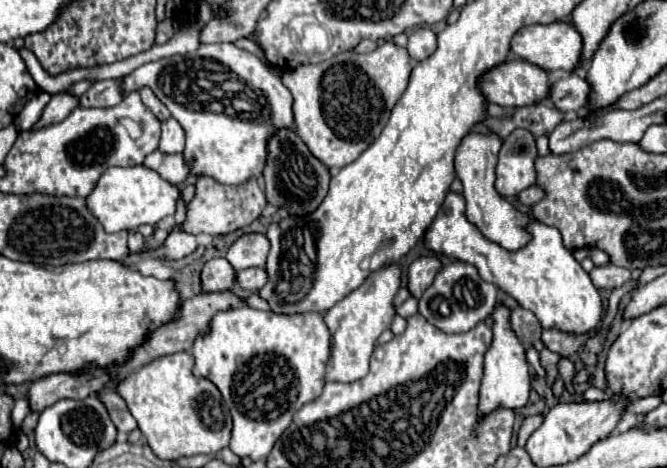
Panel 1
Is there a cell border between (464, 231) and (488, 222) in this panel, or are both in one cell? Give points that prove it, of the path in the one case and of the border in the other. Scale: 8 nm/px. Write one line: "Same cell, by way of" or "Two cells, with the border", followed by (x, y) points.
Two cells, with the border (462, 194), (466, 202), (465, 216), (467, 220), (474, 224), (487, 240), (498, 244), (507, 252), (515, 252)

